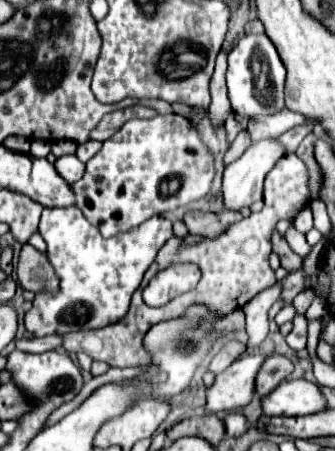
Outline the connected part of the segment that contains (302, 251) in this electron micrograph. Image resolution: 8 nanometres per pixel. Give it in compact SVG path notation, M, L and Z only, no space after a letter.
M289 228L289 230L285 232L285 240L291 244L291 250L293 250L297 256L301 256L301 258L307 258L307 254L311 252L311 246L307 244L305 236L303 236L301 232L297 232L295 228Z

